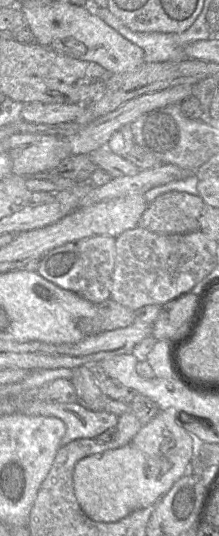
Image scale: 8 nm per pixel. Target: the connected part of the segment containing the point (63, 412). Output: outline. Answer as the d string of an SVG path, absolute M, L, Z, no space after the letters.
M35 403L23 414L32 416L56 417L66 425L66 433L61 445L65 446L76 439L95 439L104 431L118 425L118 416L105 411L91 411L79 403Z

